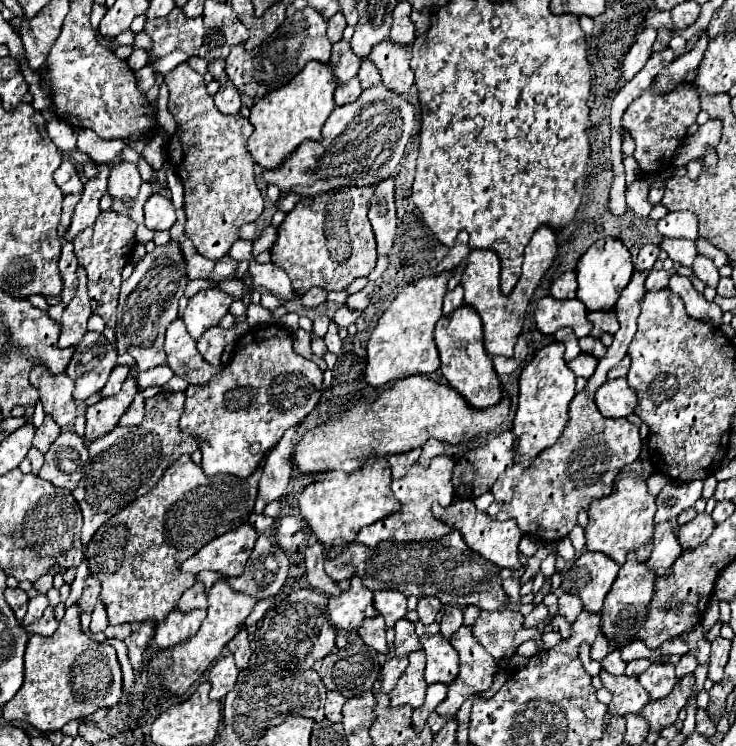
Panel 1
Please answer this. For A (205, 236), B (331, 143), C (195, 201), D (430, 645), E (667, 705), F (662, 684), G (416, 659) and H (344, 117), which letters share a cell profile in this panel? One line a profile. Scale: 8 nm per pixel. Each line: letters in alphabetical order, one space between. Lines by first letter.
A C
B H
D
E
F
G

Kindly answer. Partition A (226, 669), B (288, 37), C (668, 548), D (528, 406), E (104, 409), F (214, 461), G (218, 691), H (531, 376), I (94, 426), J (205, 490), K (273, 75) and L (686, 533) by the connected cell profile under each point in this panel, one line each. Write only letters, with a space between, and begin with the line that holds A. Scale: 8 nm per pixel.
A G
B K
C
D H
E I
F
J
L

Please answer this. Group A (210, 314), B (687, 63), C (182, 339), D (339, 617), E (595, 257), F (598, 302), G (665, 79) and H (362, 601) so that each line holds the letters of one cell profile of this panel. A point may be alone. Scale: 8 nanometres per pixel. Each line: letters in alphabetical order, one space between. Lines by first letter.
A
B G
C
D H
E F

